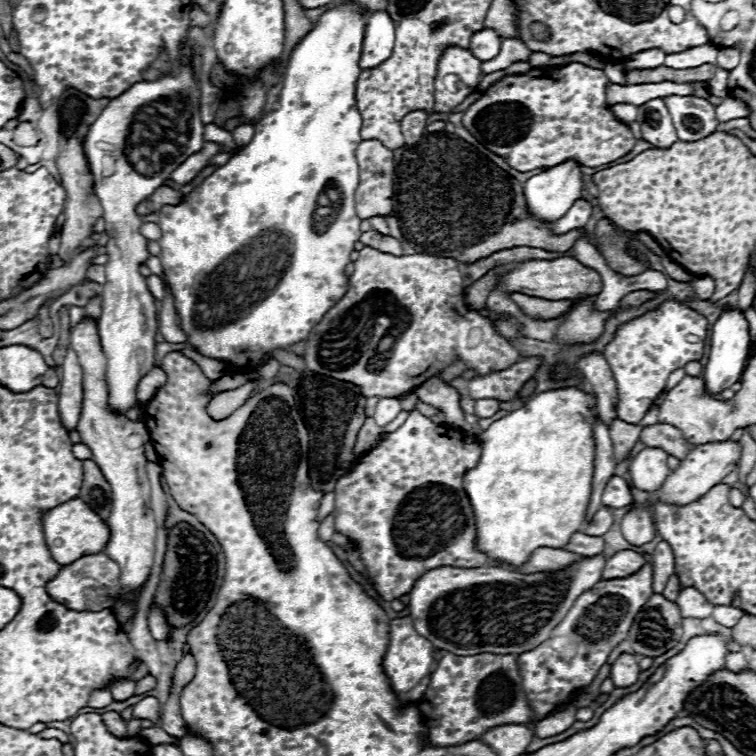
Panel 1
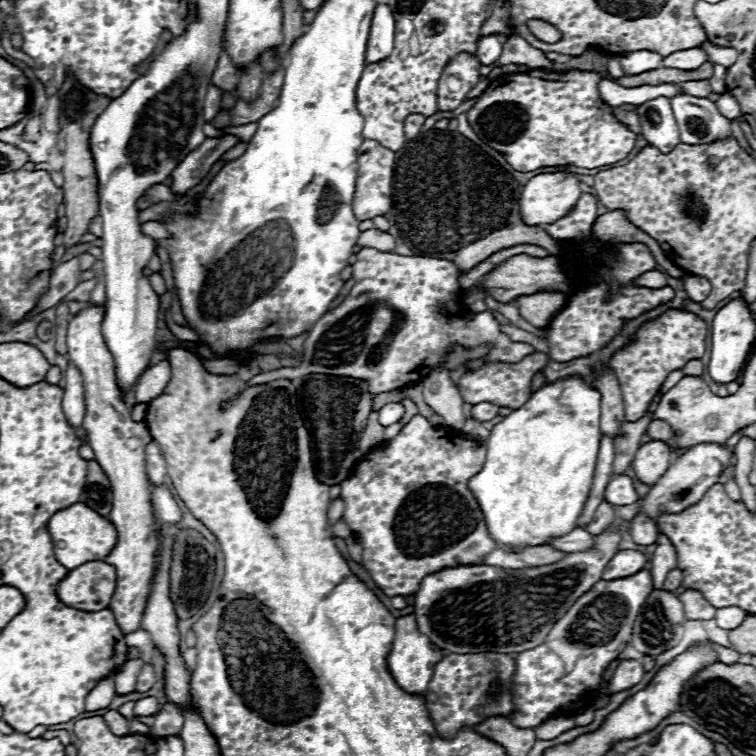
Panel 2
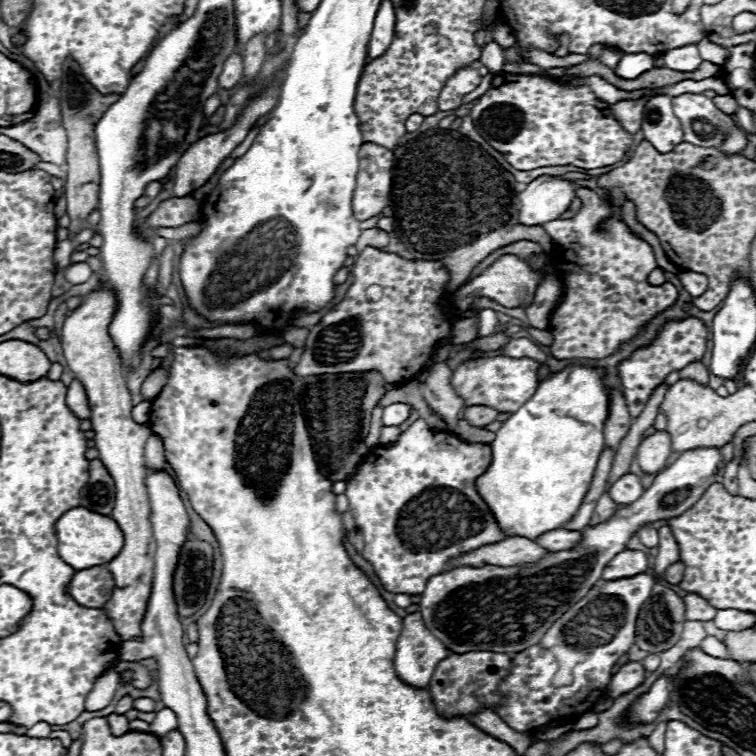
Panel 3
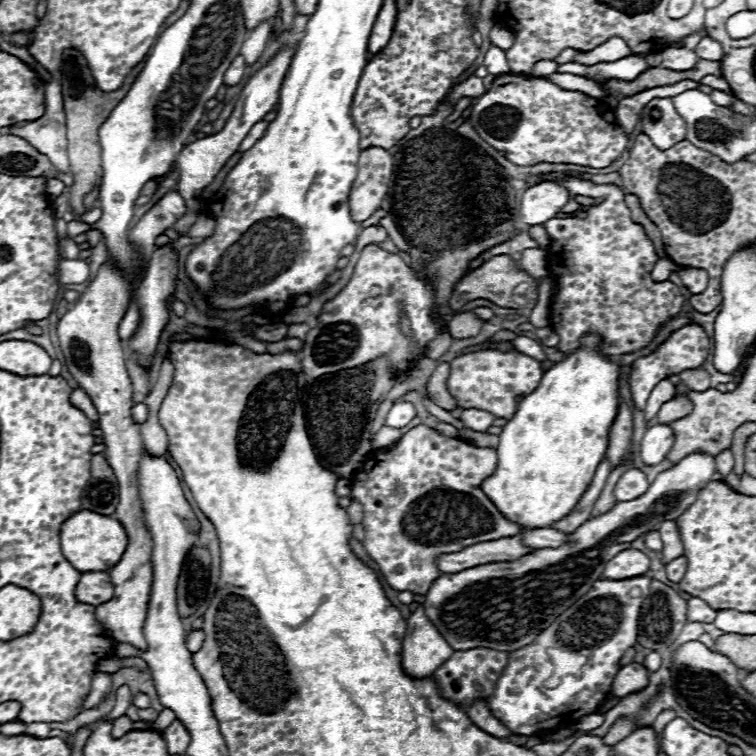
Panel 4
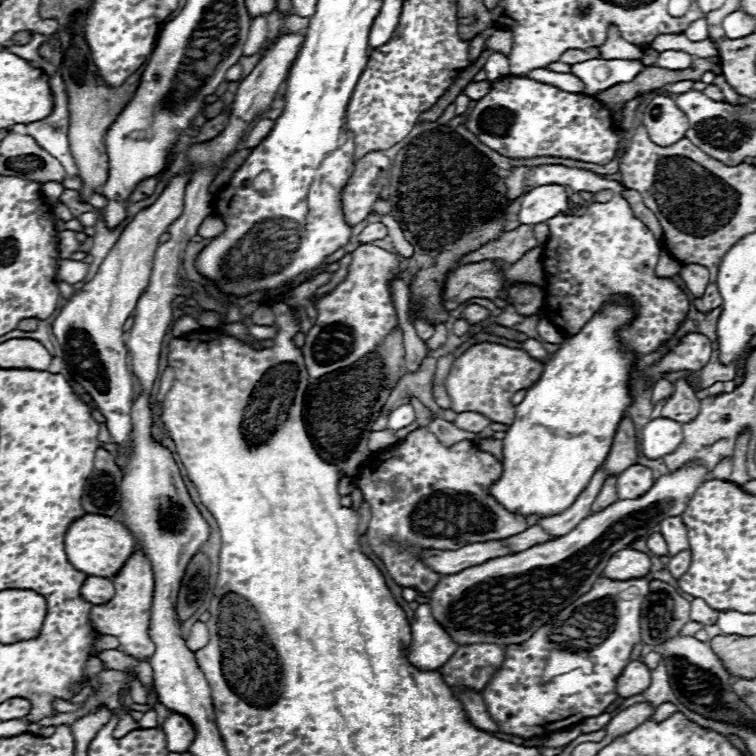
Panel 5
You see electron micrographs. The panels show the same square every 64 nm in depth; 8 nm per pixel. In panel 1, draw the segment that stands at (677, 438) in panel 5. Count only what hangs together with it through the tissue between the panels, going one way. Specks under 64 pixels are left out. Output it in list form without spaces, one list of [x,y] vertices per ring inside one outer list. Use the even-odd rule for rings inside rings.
[[[646,446],[644,450],[640,450],[630,460],[632,486],[646,492],[654,492],[656,486],[660,486],[670,472],[666,460],[668,460],[668,452],[664,452],[662,448]]]

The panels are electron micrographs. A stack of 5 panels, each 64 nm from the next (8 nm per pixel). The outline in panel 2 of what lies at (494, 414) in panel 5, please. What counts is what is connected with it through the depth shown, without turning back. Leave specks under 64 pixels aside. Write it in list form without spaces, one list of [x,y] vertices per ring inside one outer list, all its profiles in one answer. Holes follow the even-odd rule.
[[[538,352],[522,358],[518,364],[508,364],[508,362],[492,362],[492,364],[482,364],[472,376],[462,376],[458,380],[458,392],[462,394],[466,404],[480,404],[480,402],[492,402],[496,406],[506,406],[506,408],[520,408],[530,396],[530,384],[532,378],[538,370],[542,370],[548,362],[548,354]]]

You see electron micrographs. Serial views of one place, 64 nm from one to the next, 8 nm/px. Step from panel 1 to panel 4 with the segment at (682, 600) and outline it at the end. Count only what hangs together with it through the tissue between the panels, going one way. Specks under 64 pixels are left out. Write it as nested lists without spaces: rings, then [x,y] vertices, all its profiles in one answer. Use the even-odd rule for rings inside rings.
[[[690,598],[688,600],[688,620],[690,622],[714,622],[716,610],[712,610],[704,600],[700,598]]]

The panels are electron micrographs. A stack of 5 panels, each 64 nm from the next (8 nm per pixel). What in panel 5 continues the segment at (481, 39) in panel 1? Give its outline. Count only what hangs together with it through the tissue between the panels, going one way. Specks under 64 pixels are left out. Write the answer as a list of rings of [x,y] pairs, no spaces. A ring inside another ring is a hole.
[[[490,54],[486,64],[484,64],[484,70],[488,74],[488,80],[494,82],[494,80],[500,80],[504,76],[510,74],[508,70],[508,58],[504,54]]]

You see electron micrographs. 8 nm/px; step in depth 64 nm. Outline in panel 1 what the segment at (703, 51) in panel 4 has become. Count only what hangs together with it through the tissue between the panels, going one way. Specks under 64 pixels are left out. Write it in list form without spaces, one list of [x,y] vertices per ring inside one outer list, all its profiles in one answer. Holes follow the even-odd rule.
[[[720,48],[718,56],[716,56],[716,64],[722,66],[724,70],[732,70],[738,64],[738,58],[740,58],[740,54],[736,48]]]

